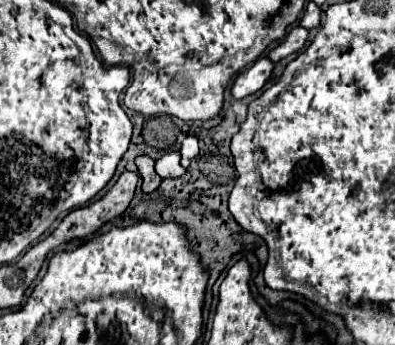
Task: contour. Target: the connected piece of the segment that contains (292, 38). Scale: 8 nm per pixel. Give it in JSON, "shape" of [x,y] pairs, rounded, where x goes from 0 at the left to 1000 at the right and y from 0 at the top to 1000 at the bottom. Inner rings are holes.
{"shape":[[[739,78],[734,96],[724,101],[724,113],[719,113],[704,136],[694,136],[689,148],[678,148],[673,165],[678,165],[689,183],[709,177],[714,165],[759,148],[765,130],[775,125],[775,107],[780,107],[780,90],[775,90],[775,84],[765,84],[765,78]]]}

